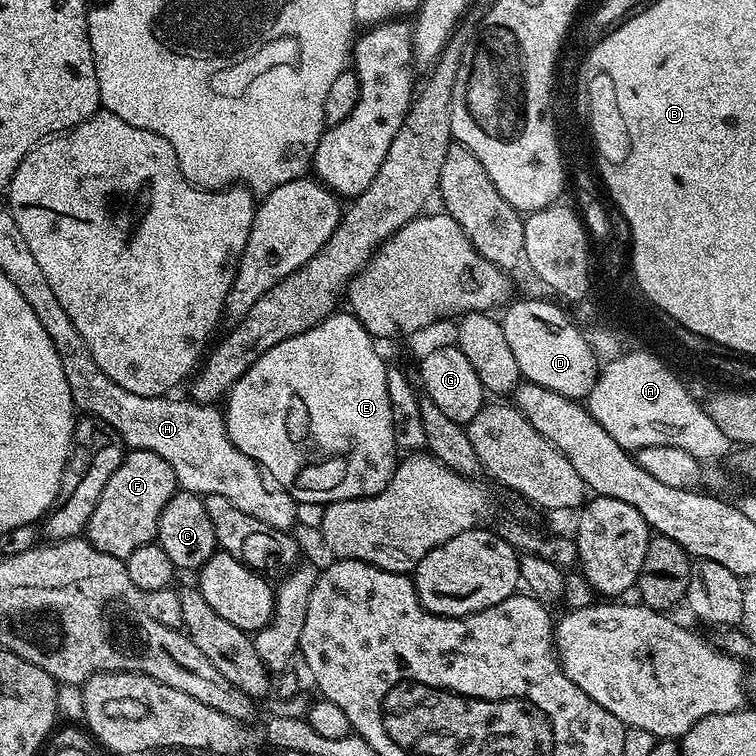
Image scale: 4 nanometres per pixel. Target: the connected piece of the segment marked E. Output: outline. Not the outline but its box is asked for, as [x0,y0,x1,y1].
[224,310,398,506]

